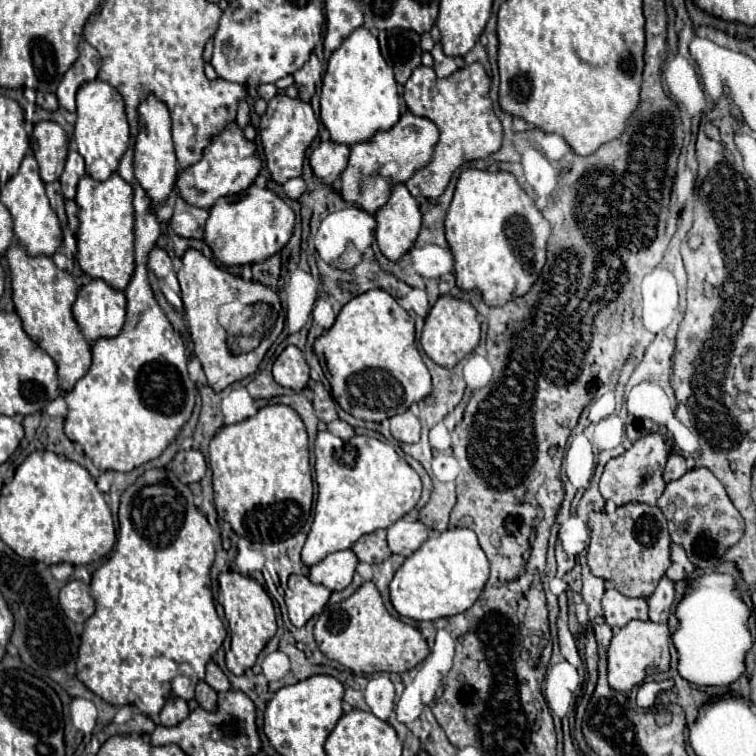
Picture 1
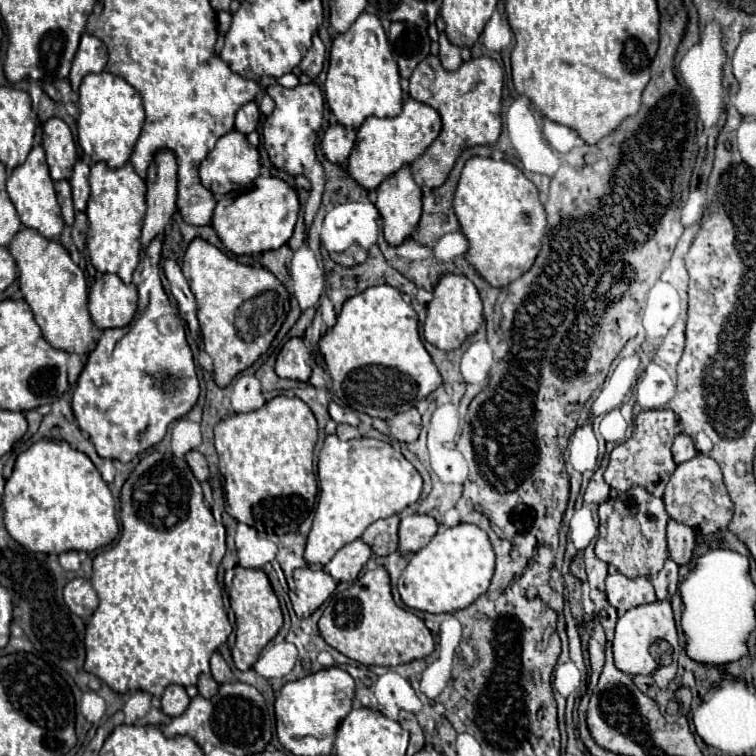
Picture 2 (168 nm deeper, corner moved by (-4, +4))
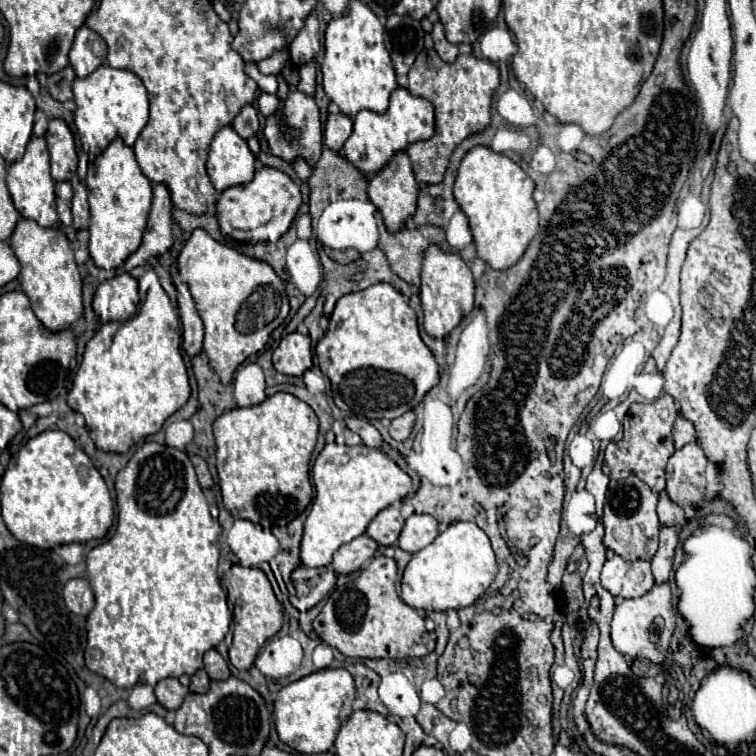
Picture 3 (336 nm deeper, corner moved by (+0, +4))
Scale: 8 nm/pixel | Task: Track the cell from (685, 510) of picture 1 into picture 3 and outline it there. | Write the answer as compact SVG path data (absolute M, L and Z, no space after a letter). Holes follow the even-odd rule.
M693 441L677 449L667 463L667 495L679 505L697 507L705 499L705 467L707 457Z

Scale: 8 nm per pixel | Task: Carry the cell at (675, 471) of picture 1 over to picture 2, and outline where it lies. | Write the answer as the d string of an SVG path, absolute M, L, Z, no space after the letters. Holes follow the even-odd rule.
M679 433L673 441L673 459L675 463L683 463L683 461L689 461L697 455L697 449L693 445L693 439L685 433Z

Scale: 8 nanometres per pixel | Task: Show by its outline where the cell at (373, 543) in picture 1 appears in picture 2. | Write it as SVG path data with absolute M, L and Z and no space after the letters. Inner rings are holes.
M391 515L387 519L379 519L373 525L369 525L361 539L373 549L375 555L389 555L397 551L397 527L399 515Z

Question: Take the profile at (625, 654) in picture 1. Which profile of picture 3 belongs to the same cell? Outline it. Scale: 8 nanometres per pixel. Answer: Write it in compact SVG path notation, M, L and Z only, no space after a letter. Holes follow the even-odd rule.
M663 583L663 585L655 585L643 597L623 599L615 607L615 615L613 615L613 621L611 621L611 641L613 641L613 647L621 655L629 657L631 661L647 659L651 663L663 663L671 635L673 635L673 629L675 629L675 613L673 613L673 605L671 605L671 589L669 589L667 583ZM657 617L661 617L665 621L665 627L659 633L659 645L653 645L651 643L651 627L653 627Z

